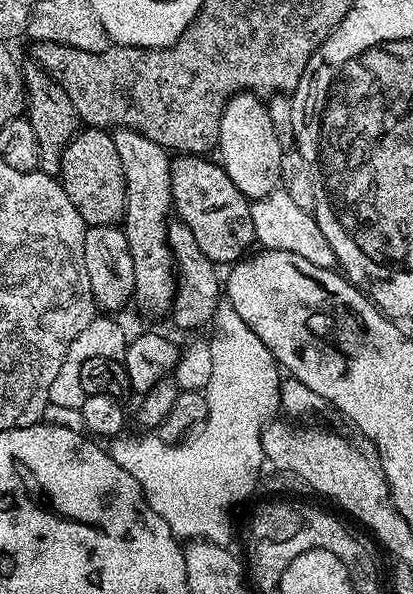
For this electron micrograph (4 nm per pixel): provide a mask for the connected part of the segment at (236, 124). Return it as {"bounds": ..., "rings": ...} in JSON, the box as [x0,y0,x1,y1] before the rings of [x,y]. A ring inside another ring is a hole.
{"bounds":[216,91,283,199],"rings":[[[242,91],[226,102],[220,117],[216,155],[228,177],[232,177],[232,185],[236,185],[236,189],[240,189],[247,199],[266,199],[272,192],[279,190],[283,151],[272,125],[269,106],[259,96]]]}

